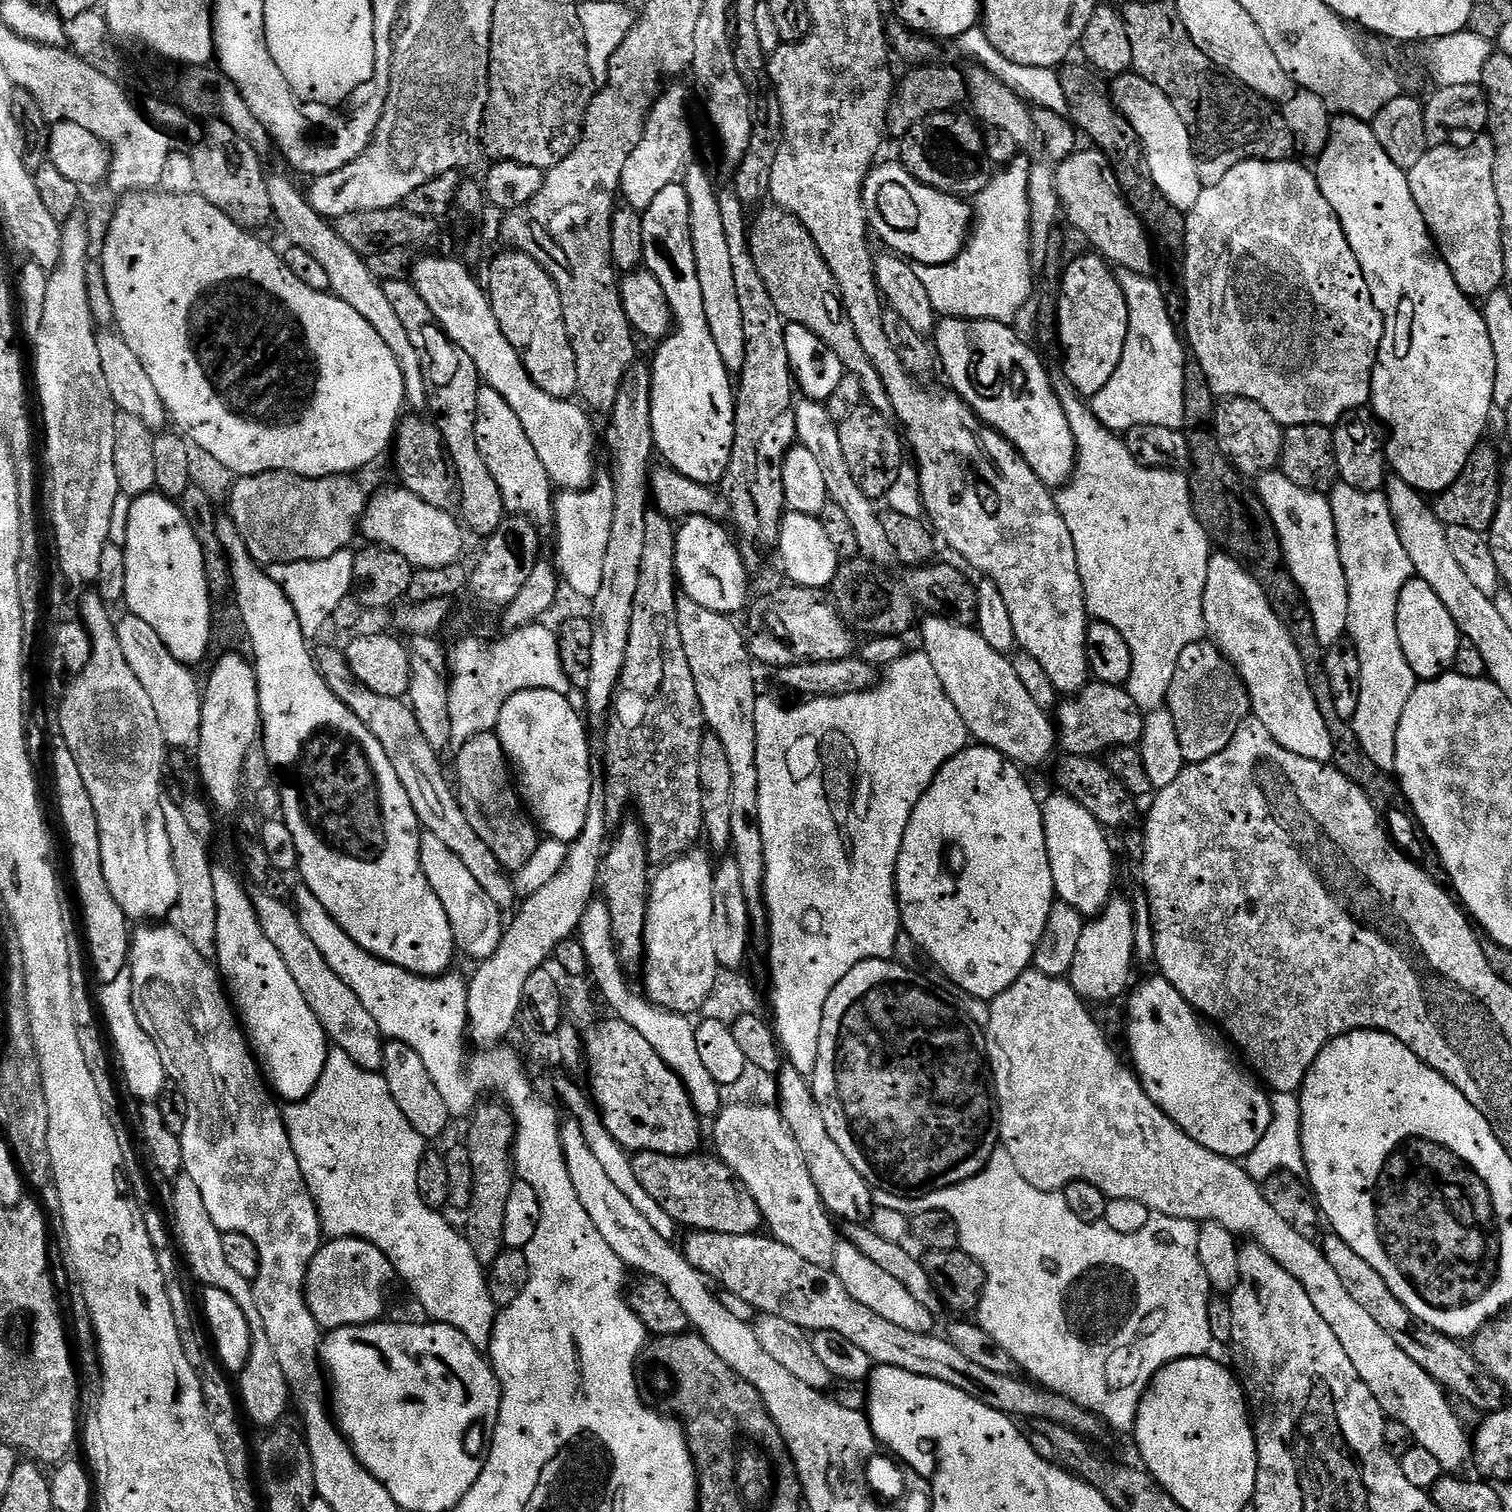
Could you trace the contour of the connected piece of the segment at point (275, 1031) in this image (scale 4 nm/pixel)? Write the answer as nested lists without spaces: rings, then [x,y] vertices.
[[[220,866],[213,867],[212,870],[214,902],[218,910],[218,942],[214,960],[233,1009],[247,1035],[252,1055],[256,1057],[269,1089],[281,1101],[299,1102],[305,1100],[318,1086],[322,1070],[326,1066],[330,1041],[318,1018],[314,1018],[314,1010],[310,1010],[306,998],[302,998],[302,990],[298,990],[286,962],[282,962],[282,954],[278,954],[278,950],[274,950],[274,942],[266,938],[252,905],[249,889],[244,889],[244,884],[240,881],[241,873],[237,872]]]

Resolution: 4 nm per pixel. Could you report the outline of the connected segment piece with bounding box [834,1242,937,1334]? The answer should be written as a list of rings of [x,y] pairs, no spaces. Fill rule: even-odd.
[[[837,1243],[834,1271],[842,1286],[846,1286],[850,1298],[862,1302],[862,1306],[870,1306],[874,1314],[894,1322],[894,1326],[902,1326],[902,1330],[910,1330],[914,1334],[932,1332],[935,1329],[937,1317],[933,1312],[926,1310],[926,1306],[922,1306],[922,1302],[918,1302],[906,1290],[906,1286],[898,1282],[898,1278],[890,1278],[886,1270],[874,1266],[874,1262],[870,1262],[870,1258],[866,1258],[866,1254],[859,1252],[852,1244]]]

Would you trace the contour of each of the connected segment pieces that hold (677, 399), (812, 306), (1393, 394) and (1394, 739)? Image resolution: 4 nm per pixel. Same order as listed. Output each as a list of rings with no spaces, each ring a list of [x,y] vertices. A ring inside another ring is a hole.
[[[683,183],[666,186],[658,198],[643,209],[642,242],[644,243],[643,267],[658,278],[662,294],[668,299],[668,309],[674,317],[674,327],[667,337],[659,341],[656,357],[650,360],[652,369],[652,405],[650,418],[654,430],[655,451],[667,467],[699,484],[716,486],[721,483],[730,466],[730,454],[734,446],[734,414],[736,397],[734,380],[718,354],[718,345],[710,334],[710,322],[706,322],[706,306],[702,306],[702,286],[698,286],[698,266],[694,262],[694,246],[690,230],[690,198]]]
[[[777,206],[761,207],[757,216],[751,217],[748,226],[748,241],[750,254],[754,258],[754,266],[758,266],[758,274],[762,274],[762,282],[766,282],[766,290],[770,290],[770,298],[774,298],[774,306],[778,306],[778,314],[782,314],[788,324],[806,326],[810,334],[818,334],[834,354],[838,354],[841,369],[847,375],[858,378],[862,382],[864,404],[869,408],[878,410],[878,414],[889,418],[895,417],[894,402],[890,402],[890,394],[886,394],[886,382],[882,382],[882,374],[874,370],[874,362],[866,358],[866,350],[862,350],[862,342],[858,342],[858,330],[854,330],[854,322],[850,322],[850,314],[846,314],[844,300],[840,296],[840,287],[830,270],[830,266],[822,258],[814,238],[802,226],[796,216],[792,216],[787,209]]]
[[[1337,115],[1330,126],[1330,138],[1326,150],[1315,161],[1314,171],[1322,194],[1326,194],[1326,202],[1330,202],[1330,206],[1336,211],[1338,222],[1342,222],[1346,238],[1358,258],[1358,266],[1362,266],[1366,286],[1370,286],[1370,294],[1376,300],[1378,310],[1384,319],[1384,337],[1380,343],[1380,353],[1376,355],[1376,368],[1372,372],[1370,407],[1390,433],[1386,440],[1386,459],[1391,471],[1395,475],[1401,476],[1410,486],[1414,486],[1425,494],[1439,494],[1446,491],[1460,477],[1466,462],[1472,457],[1472,451],[1485,439],[1484,427],[1487,426],[1492,412],[1494,413],[1492,402],[1494,398],[1494,374],[1496,373],[1494,346],[1490,346],[1490,330],[1486,330],[1484,313],[1477,305],[1476,308],[1472,305],[1475,303],[1461,290],[1458,282],[1454,282],[1454,274],[1450,274],[1450,266],[1446,266],[1446,262],[1436,251],[1436,242],[1422,218],[1422,210],[1418,210],[1418,202],[1414,202],[1414,194],[1410,194],[1407,171],[1399,168],[1390,158],[1390,154],[1386,154],[1386,150],[1382,150],[1382,142],[1378,142],[1369,121],[1359,120],[1353,116]],[[1440,376],[1448,376],[1448,384],[1446,381],[1440,380]]]
[[[1337,483],[1330,499],[1340,561],[1346,570],[1350,594],[1347,635],[1362,662],[1361,697],[1350,723],[1362,750],[1384,772],[1392,774],[1396,770],[1402,710],[1406,710],[1406,702],[1410,702],[1418,683],[1410,662],[1406,662],[1406,654],[1402,654],[1402,642],[1398,642],[1398,600],[1402,588],[1414,576],[1410,554],[1406,554],[1402,538],[1398,538],[1388,497],[1383,491],[1363,492]]]

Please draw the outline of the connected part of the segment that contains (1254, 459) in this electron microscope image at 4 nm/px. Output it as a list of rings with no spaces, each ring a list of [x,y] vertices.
[[[1229,399],[1228,404],[1215,417],[1214,439],[1220,444],[1220,449],[1224,451],[1225,456],[1232,461],[1232,464],[1240,473],[1241,477],[1259,478],[1266,472],[1273,471],[1279,465],[1280,455],[1284,450],[1284,428],[1274,418],[1270,418],[1267,410],[1262,410],[1262,406],[1258,406],[1258,402],[1250,402],[1249,400]]]

